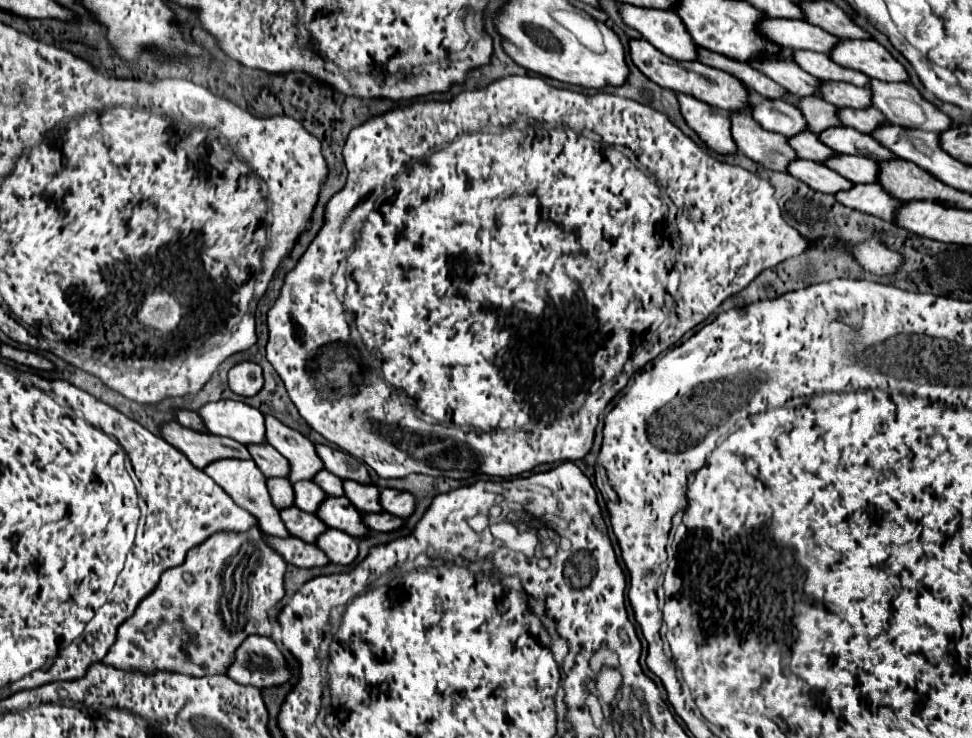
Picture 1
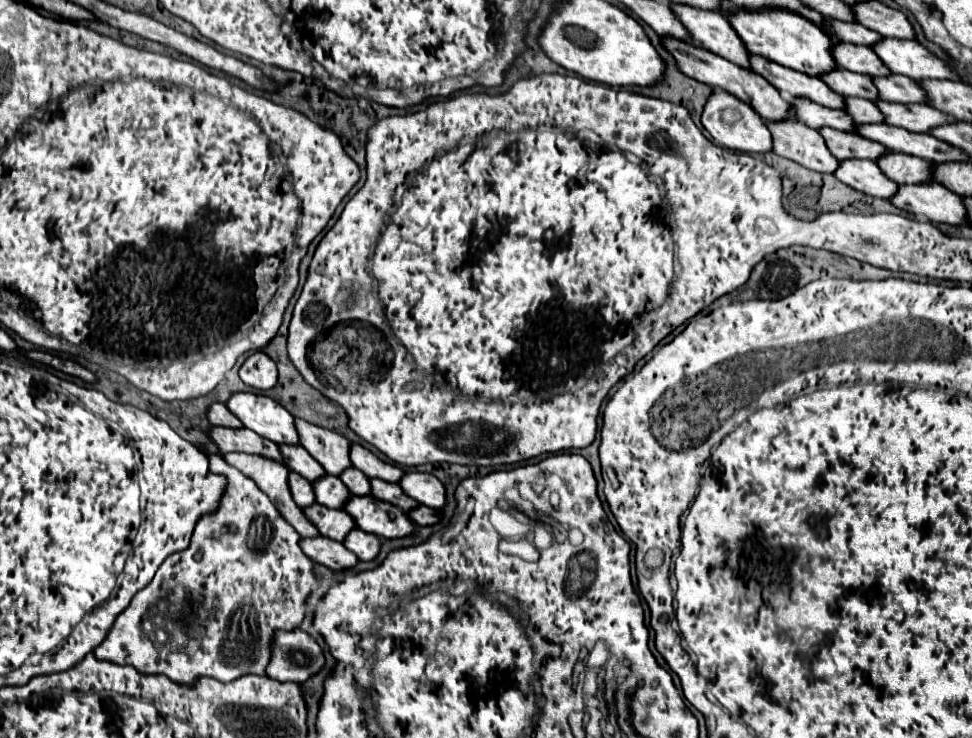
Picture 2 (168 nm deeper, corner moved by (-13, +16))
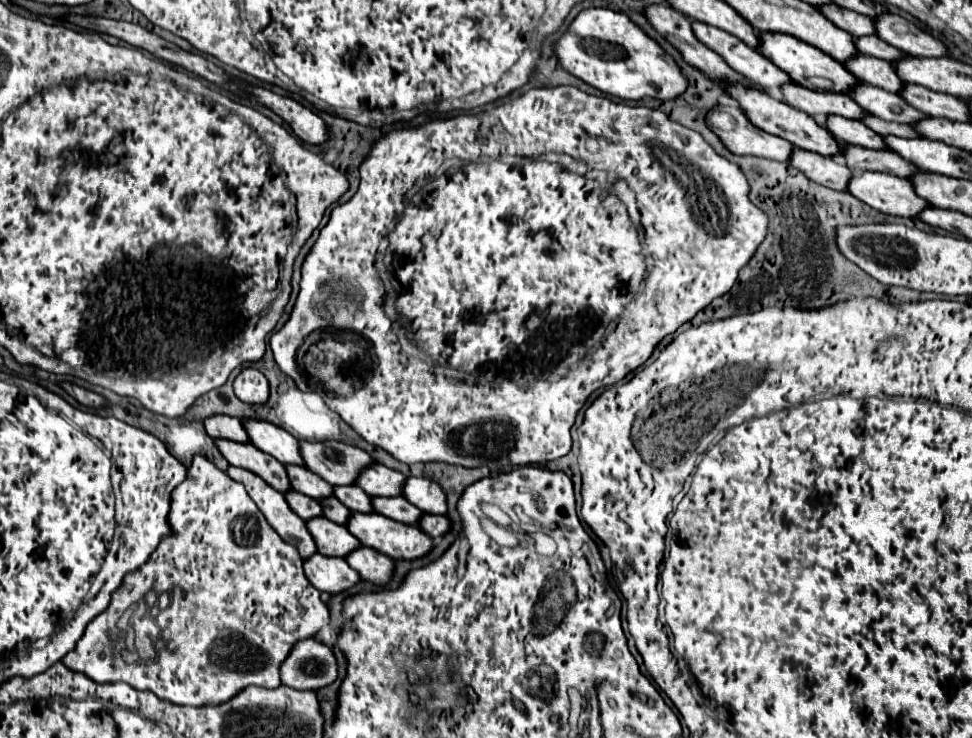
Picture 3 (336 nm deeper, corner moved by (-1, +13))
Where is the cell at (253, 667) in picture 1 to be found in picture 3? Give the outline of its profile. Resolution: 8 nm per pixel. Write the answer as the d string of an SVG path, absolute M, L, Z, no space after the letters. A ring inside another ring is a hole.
M316 639L298 641L280 667L282 685L292 689L320 689L334 683L338 663L334 653Z

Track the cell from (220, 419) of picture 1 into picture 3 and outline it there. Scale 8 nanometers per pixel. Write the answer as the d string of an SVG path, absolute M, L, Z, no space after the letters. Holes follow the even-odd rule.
M254 419L244 421L244 427L246 427L252 443L260 451L276 457L284 465L304 465L298 439L294 439L282 427L276 427L272 423L264 423L264 421L254 421Z

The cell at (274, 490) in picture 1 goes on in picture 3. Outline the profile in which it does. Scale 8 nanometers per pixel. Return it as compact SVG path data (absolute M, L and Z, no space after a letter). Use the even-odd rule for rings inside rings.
M288 491L284 497L286 497L290 509L292 509L300 519L304 519L304 521L322 515L322 505L320 505L318 501L314 501L312 497L306 497L306 495L298 493L298 491Z

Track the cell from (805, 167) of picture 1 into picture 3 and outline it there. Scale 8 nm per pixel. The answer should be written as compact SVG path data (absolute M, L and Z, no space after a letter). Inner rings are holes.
M864 171L860 177L852 177L848 189L856 199L884 215L916 219L922 209L930 207L926 199L916 195L914 185L908 179L886 173Z

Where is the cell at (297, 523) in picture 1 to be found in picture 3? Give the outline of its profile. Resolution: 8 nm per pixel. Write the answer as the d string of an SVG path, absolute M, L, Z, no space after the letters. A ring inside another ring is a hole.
M314 517L308 521L308 531L312 533L318 553L326 557L346 557L360 547L358 539L346 531L344 525L330 523L326 517Z

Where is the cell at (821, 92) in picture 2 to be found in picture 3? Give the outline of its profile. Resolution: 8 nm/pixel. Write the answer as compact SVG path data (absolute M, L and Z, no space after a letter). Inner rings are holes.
M786 85L782 87L784 99L788 105L816 117L816 115L840 115L846 119L864 119L868 113L854 103L854 99L848 99L848 95L834 95L834 93L820 93L810 91L806 87L798 85Z

